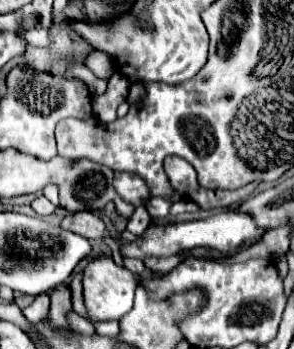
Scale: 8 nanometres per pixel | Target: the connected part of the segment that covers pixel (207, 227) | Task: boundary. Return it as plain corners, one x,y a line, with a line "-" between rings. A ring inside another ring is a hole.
221,211
211,215
205,221
189,221
189,223
179,223
179,225
169,225
169,227
155,227
151,225
139,241
125,241
121,245
121,255
127,257
147,257
147,255
175,255
179,249
193,249
193,247
213,247
217,251
233,253
245,239
251,237
263,237
265,231
257,229
253,217
245,213
233,213
233,211

